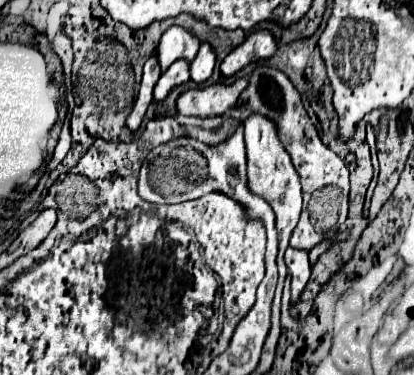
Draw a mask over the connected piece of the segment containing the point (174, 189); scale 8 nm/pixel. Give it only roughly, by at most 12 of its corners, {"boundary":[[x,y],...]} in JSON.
{"boundary":[[242,125],[216,147],[178,137],[148,153],[138,195],[156,205],[224,193],[266,229],[262,341],[278,233],[246,189]]}

